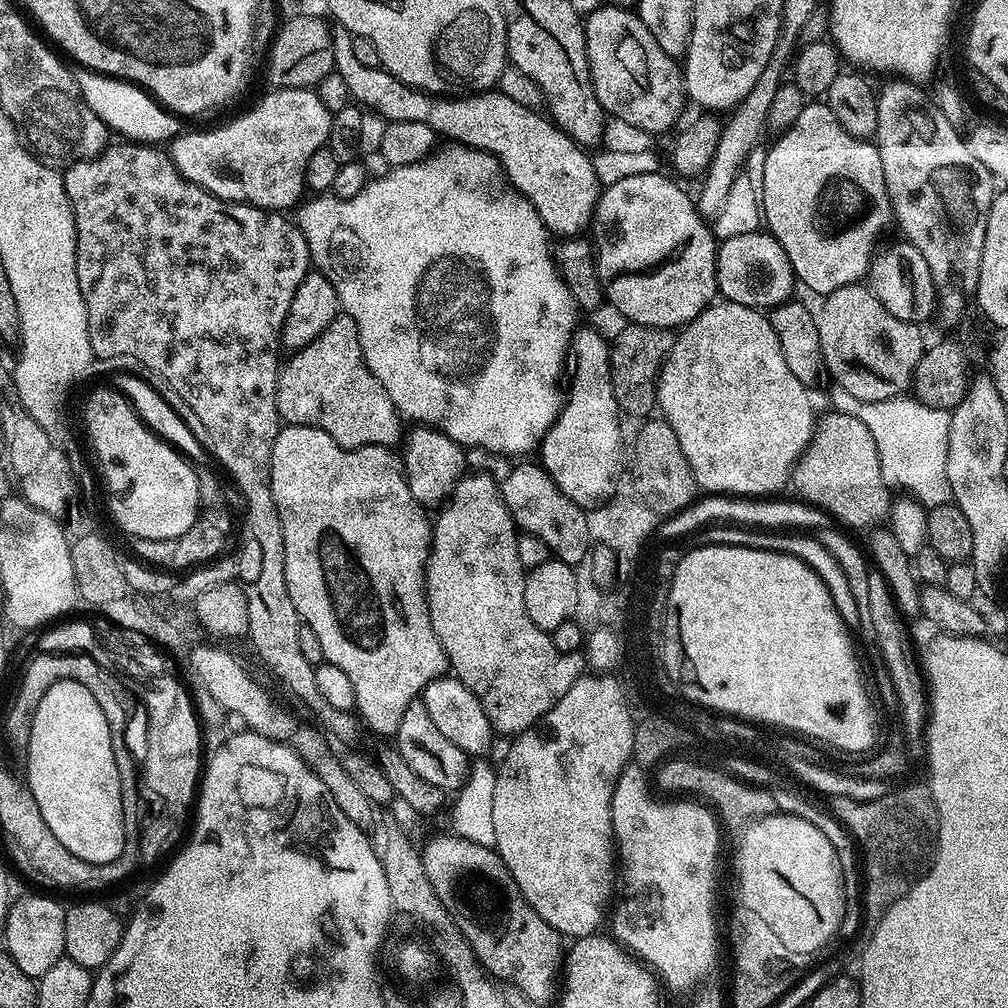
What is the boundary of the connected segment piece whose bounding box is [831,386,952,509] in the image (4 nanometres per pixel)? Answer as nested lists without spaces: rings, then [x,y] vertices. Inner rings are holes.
[[[839,386],[833,387],[831,407],[835,411],[845,412],[858,418],[858,422],[862,422],[862,426],[866,426],[866,430],[870,430],[870,434],[874,438],[874,446],[878,446],[882,478],[889,486],[896,487],[897,484],[898,487],[904,488],[900,490],[903,490],[912,499],[920,501],[927,509],[942,506],[952,500],[950,482],[946,474],[948,435],[952,421],[952,413],[949,409],[931,408],[908,394],[895,396],[882,402],[862,402],[858,398],[854,398],[854,394],[846,394],[846,390],[842,390]]]

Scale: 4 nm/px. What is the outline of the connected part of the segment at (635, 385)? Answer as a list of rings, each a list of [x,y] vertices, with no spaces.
[[[631,322],[623,325],[625,328],[610,344],[610,374],[614,386],[614,398],[618,402],[621,413],[625,417],[640,416],[648,418],[653,415],[656,403],[656,381],[664,359],[670,354],[674,332],[671,328],[655,328],[645,324]]]

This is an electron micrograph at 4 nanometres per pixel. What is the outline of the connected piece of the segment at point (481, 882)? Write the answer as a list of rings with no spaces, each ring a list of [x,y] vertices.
[[[449,834],[436,836],[428,845],[423,845],[424,873],[430,878],[430,886],[434,886],[434,894],[446,906],[446,910],[454,918],[458,930],[470,942],[476,960],[489,976],[520,991],[533,1005],[553,1003],[558,992],[558,977],[562,972],[562,961],[566,956],[565,945],[560,933],[556,932],[537,914],[530,902],[518,890],[518,882],[510,874],[506,862],[502,862],[495,847],[470,842],[464,836]]]

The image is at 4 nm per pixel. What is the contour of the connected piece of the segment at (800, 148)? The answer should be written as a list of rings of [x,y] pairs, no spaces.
[[[824,102],[805,103],[802,114],[798,114],[798,118],[794,118],[792,125],[785,132],[779,133],[775,139],[776,145],[769,150],[768,157],[764,160],[764,177],[758,180],[758,195],[763,223],[766,225],[767,231],[771,232],[773,238],[782,246],[782,250],[786,250],[786,258],[790,258],[790,266],[797,281],[801,285],[805,284],[810,291],[817,292],[817,297],[820,298],[829,296],[834,290],[838,290],[847,284],[863,281],[874,255],[872,243],[875,242],[876,235],[887,226],[888,220],[890,224],[890,205],[888,191],[886,190],[886,178],[882,174],[882,158],[878,154],[875,143],[859,140],[850,134],[846,134],[846,130],[842,130],[838,118],[834,118],[834,114],[828,109],[827,103]]]

